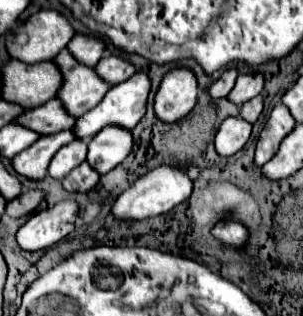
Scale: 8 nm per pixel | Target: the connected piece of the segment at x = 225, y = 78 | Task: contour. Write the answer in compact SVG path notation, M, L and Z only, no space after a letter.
M235 67L223 71L223 75L209 87L209 97L211 97L211 99L221 99L221 97L225 97L225 95L231 91L231 87L235 85L237 75L239 75L239 71L237 71Z

